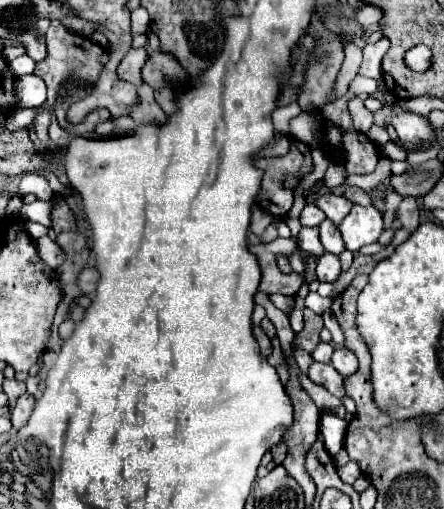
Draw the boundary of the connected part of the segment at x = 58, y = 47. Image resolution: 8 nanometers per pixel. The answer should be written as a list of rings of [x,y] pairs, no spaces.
[[[52,20],[50,28],[46,32],[46,42],[48,42],[48,56],[46,56],[46,60],[36,62],[34,74],[40,76],[46,82],[48,100],[38,108],[38,114],[36,114],[32,124],[34,124],[34,132],[36,132],[38,140],[42,142],[42,146],[46,150],[52,150],[52,142],[50,142],[50,136],[48,136],[48,128],[50,128],[50,122],[52,122],[52,110],[54,110],[54,116],[56,116],[58,124],[64,130],[70,130],[76,136],[90,136],[94,132],[98,122],[68,124],[66,122],[66,112],[74,102],[78,102],[78,100],[92,94],[92,90],[98,82],[98,76],[100,76],[100,72],[102,72],[102,68],[108,60],[108,50],[98,46],[96,42],[92,42],[88,36],[80,36],[76,32],[66,30],[58,20]]]

